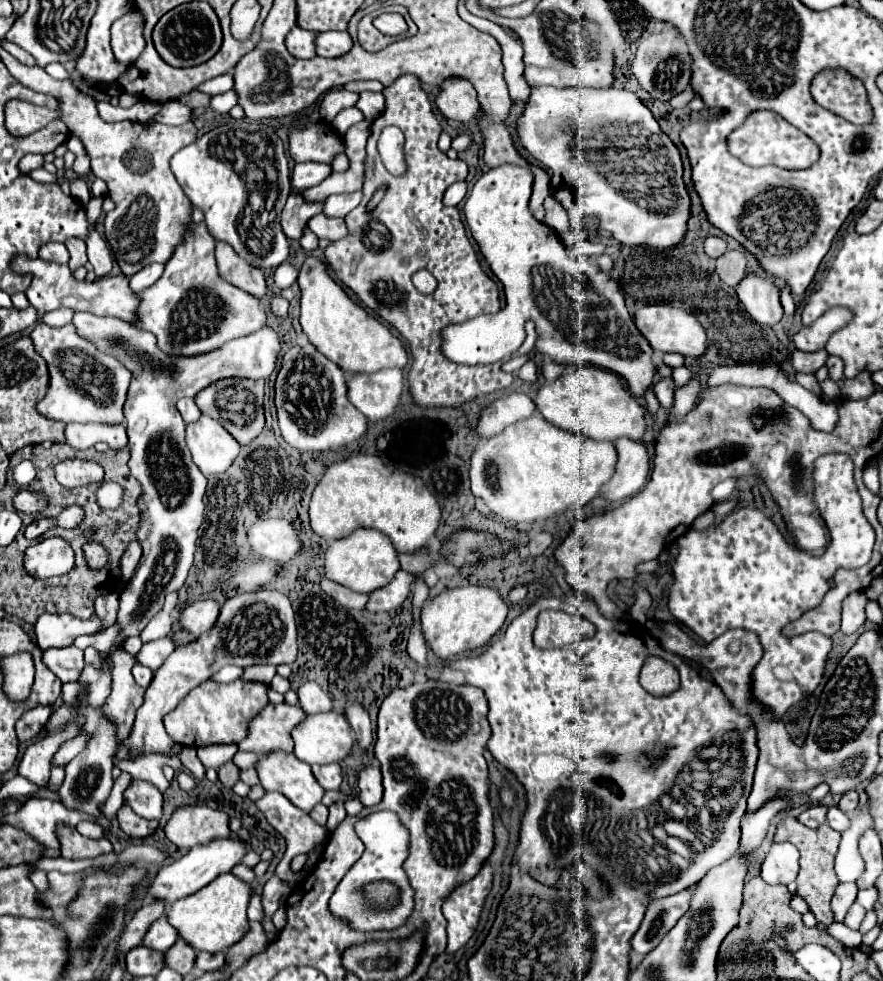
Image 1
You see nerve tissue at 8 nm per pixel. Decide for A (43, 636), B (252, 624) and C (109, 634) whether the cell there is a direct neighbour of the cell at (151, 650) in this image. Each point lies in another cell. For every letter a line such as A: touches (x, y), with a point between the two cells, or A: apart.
A: apart
B: touches (166, 657)
C: apart

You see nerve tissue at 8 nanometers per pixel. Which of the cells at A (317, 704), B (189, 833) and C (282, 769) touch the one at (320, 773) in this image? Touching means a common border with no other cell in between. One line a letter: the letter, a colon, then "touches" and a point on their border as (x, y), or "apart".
A: apart
B: apart
C: touches (315, 778)

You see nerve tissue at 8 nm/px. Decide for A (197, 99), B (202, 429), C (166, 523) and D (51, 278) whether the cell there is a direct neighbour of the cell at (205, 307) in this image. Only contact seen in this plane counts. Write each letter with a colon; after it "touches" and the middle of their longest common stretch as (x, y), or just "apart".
A: apart
B: apart
C: touches (190, 356)
D: touches (136, 306)

